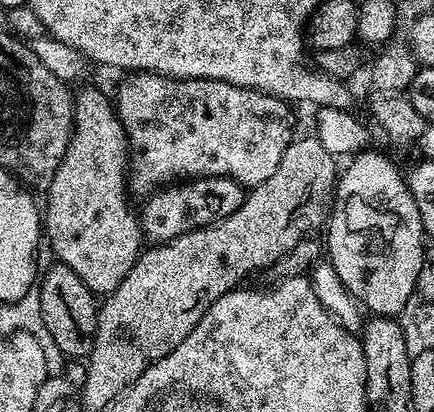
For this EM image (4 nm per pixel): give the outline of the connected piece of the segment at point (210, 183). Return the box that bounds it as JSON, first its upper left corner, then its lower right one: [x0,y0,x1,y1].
[139,178,246,243]

